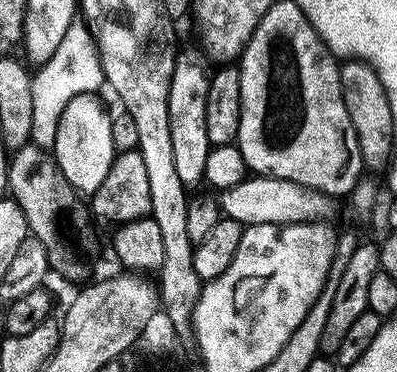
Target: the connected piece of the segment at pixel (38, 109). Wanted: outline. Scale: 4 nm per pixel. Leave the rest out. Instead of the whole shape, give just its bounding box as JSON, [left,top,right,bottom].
[31,22,104,150]

